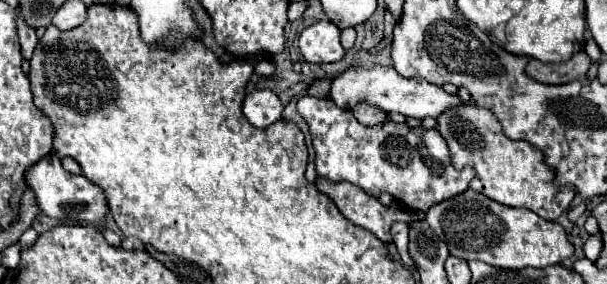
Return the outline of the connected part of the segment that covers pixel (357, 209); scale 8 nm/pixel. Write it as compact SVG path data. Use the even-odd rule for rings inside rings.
M317 179L315 185L319 187L319 191L327 193L333 199L333 203L351 223L371 231L383 243L391 243L391 223L423 219L423 213L407 211L397 201L393 201L391 207L383 207L379 199L365 195L351 183L329 183L327 179Z

